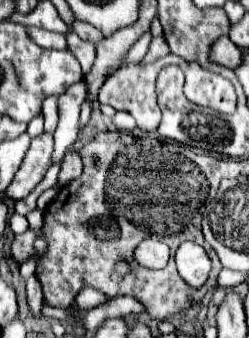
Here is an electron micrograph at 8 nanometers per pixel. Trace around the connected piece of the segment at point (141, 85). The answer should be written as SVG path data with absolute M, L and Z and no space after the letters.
M168 54L156 62L132 62L132 64L126 64L122 66L118 72L114 72L114 76L110 76L110 80L106 80L102 92L98 94L98 102L102 104L110 104L114 106L116 110L122 110L122 112L128 112L140 130L144 132L155 131L160 124L160 108L156 104L156 92L154 92L154 82L156 82L156 76L160 72L160 68L164 68L166 64L172 64L172 62L178 62L178 56L174 54Z

